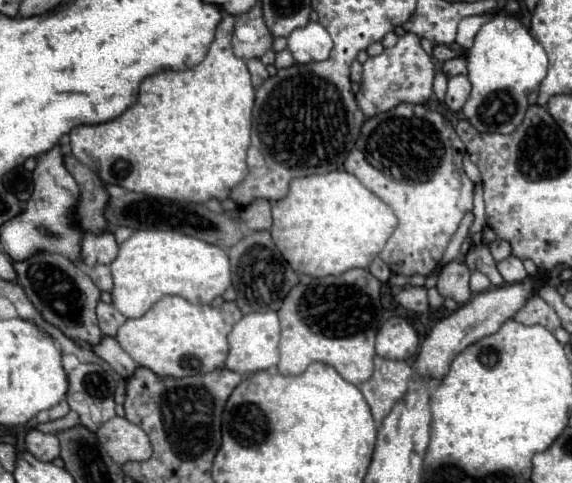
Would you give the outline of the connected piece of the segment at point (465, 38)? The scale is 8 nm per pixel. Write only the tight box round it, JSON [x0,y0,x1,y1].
[457,16,489,50]

